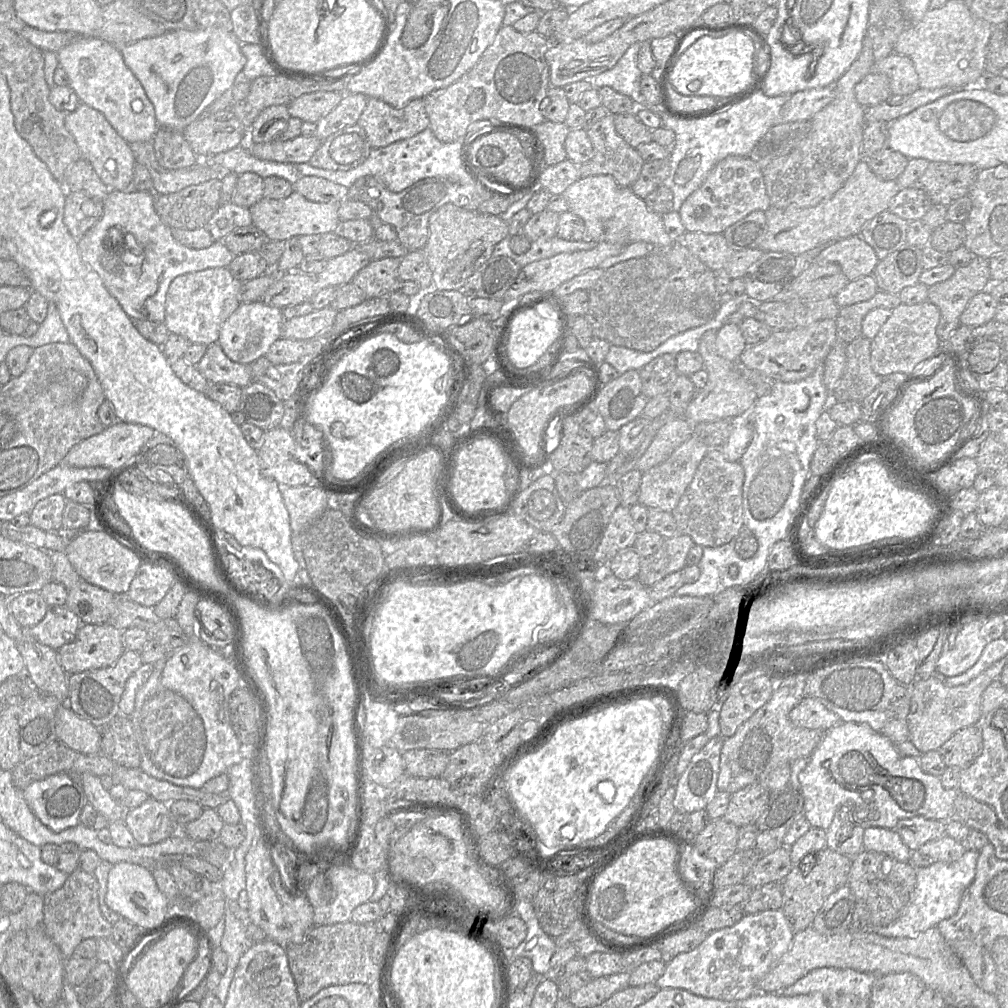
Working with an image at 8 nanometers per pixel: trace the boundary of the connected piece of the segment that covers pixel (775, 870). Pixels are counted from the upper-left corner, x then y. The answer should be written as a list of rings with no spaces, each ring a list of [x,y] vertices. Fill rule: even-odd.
[[[781,846],[774,852],[761,856],[743,883],[751,888],[757,888],[769,882],[782,882],[792,867],[789,848]]]

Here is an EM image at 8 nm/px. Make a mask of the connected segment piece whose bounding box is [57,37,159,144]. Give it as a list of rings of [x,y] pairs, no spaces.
[[[77,37],[57,57],[81,103],[99,111],[129,144],[152,141],[159,128],[154,106],[116,46],[97,37]]]

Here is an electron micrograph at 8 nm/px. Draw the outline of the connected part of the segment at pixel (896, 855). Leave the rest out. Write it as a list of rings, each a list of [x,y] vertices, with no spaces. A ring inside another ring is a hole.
[[[869,827],[864,830],[864,849],[878,852],[900,862],[908,862],[912,851],[894,829]]]

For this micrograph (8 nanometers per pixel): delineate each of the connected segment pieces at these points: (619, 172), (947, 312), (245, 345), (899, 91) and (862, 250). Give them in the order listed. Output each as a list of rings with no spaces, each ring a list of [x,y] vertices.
[[[609,113],[604,118],[598,120],[588,128],[587,135],[593,145],[593,156],[587,162],[577,165],[580,177],[611,175],[621,186],[631,187],[638,179],[645,162],[639,155],[637,149],[631,147],[617,133],[614,115]]]
[[[973,257],[972,261],[960,268],[956,268],[954,274],[945,281],[928,287],[928,301],[936,305],[940,311],[939,323],[936,327],[936,335],[943,345],[947,345],[950,335],[960,325],[960,316],[969,301],[979,292],[988,289],[991,284],[989,259]]]
[[[261,300],[241,303],[222,325],[217,343],[233,362],[251,364],[264,356],[272,343],[281,337],[283,322],[281,308],[267,305]]]
[[[893,52],[879,62],[875,62],[872,71],[888,77],[892,96],[909,95],[920,88],[914,64],[907,56]]]
[[[854,235],[829,244],[812,262],[836,263],[848,281],[853,281],[871,275],[879,259],[874,249],[860,235]]]

